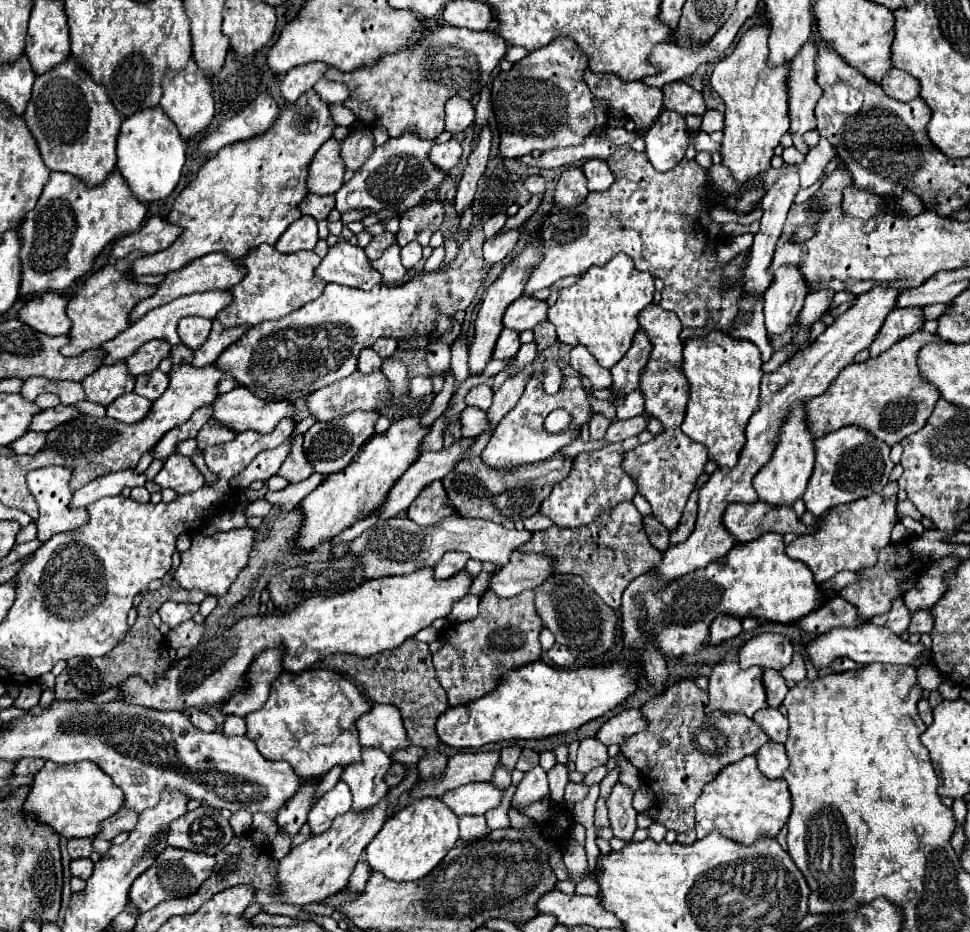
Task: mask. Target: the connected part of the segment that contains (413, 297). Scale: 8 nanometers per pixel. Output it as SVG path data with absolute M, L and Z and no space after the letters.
M478 223L450 263L432 273L422 271L404 285L376 285L372 291L362 291L328 283L322 297L302 305L288 317L254 325L230 345L214 365L266 401L294 403L300 397L308 397L310 393L352 375L360 351L372 347L376 339L388 337L396 339L400 345L412 343L414 339L428 337L436 331L438 315L454 317L456 311L466 311L492 267L482 257L482 243L484 229L482 223Z

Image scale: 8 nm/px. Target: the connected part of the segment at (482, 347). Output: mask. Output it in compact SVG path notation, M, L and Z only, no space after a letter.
M532 235L532 239L526 243L524 251L504 269L504 273L486 289L486 297L478 309L478 315L476 315L476 321L474 321L474 339L470 343L470 359L468 359L468 367L470 367L470 375L482 375L486 365L492 361L492 351L494 351L494 345L498 341L498 335L500 331L504 329L502 325L502 317L504 317L504 311L508 309L510 303L514 303L518 297L522 297L522 291L524 291L524 285L530 277L530 269L542 259L540 253L542 247L540 247L540 237L538 235Z

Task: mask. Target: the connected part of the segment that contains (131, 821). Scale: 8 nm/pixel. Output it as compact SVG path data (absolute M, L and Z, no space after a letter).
M122 807L110 821L102 823L102 833L98 833L98 837L110 841L114 835L118 835L122 831L132 831L136 827L136 823L138 823L138 813Z

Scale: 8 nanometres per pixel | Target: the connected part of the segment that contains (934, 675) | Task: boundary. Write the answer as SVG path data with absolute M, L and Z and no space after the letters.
M924 665L922 669L918 669L918 683L922 689L934 691L942 683L942 673L938 673L938 669L934 669L934 665Z

